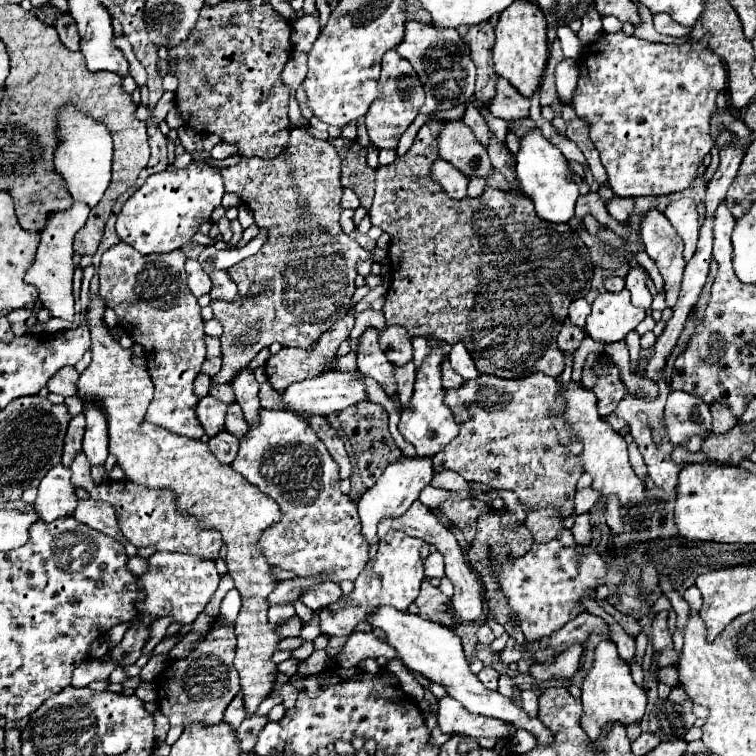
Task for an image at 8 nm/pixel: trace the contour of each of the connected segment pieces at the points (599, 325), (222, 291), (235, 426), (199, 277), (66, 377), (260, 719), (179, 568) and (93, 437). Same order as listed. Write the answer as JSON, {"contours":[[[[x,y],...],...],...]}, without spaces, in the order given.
{"contours":[[[[629,290],[617,294],[603,292],[595,298],[593,310],[587,318],[585,332],[595,342],[617,342],[623,340],[629,330],[633,330],[645,318],[645,310],[637,308],[629,300]]],[[[215,270],[209,276],[211,276],[211,282],[213,282],[209,296],[213,300],[225,300],[225,302],[231,302],[231,304],[239,304],[241,306],[243,298],[241,298],[241,294],[237,290],[237,284],[229,278],[229,274],[225,270]]],[[[237,404],[227,406],[225,428],[227,428],[227,432],[231,432],[237,438],[241,438],[241,434],[245,434],[245,420],[243,420],[243,414],[241,414],[241,406],[237,406]]],[[[189,258],[185,262],[185,272],[187,272],[187,286],[189,286],[189,290],[191,290],[193,296],[199,298],[199,296],[203,296],[203,294],[209,292],[209,276],[201,270],[201,266],[199,266],[197,260]]],[[[65,366],[65,370],[59,370],[49,382],[47,382],[47,388],[49,392],[55,392],[55,394],[61,394],[61,396],[73,396],[75,390],[77,390],[77,378],[79,378],[79,372],[73,368],[73,366]]],[[[249,716],[245,718],[245,722],[237,728],[237,738],[239,738],[239,744],[241,744],[241,750],[243,752],[251,752],[253,750],[253,742],[257,740],[257,734],[259,730],[267,724],[267,718],[265,716]]],[[[155,552],[147,558],[147,572],[137,578],[135,584],[127,586],[131,592],[145,592],[145,598],[137,602],[139,616],[171,616],[173,622],[187,626],[205,610],[207,602],[219,586],[219,574],[215,562],[191,558],[187,554],[175,552]]],[[[85,410],[87,426],[83,436],[83,452],[91,466],[103,464],[109,456],[107,438],[105,438],[105,414],[101,410]]]]}

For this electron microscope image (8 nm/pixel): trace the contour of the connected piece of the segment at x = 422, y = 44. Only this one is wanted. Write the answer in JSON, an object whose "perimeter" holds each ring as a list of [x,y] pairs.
{"perimeter":[[[405,22],[405,36],[395,50],[401,58],[411,62],[425,86],[427,100],[421,106],[421,112],[429,114],[435,110],[447,110],[471,100],[475,88],[475,66],[469,58],[469,48],[457,30],[437,30],[431,24]]]}

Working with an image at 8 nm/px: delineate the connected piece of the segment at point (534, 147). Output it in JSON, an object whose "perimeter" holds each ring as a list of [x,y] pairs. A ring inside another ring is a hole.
{"perimeter":[[[531,128],[527,134],[519,138],[517,152],[517,178],[521,182],[521,190],[529,194],[535,204],[535,212],[539,218],[547,222],[569,222],[575,214],[575,200],[579,196],[579,186],[569,178],[571,166],[543,134],[539,128]]]}

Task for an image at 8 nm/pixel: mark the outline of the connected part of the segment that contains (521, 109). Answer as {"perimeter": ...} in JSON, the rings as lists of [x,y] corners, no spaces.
{"perimeter":[[[503,76],[497,78],[495,96],[489,102],[489,112],[503,120],[517,120],[529,116],[529,98],[521,96]]]}

